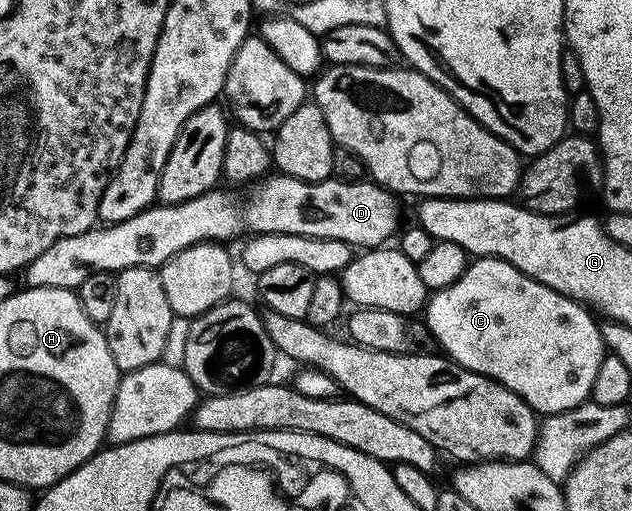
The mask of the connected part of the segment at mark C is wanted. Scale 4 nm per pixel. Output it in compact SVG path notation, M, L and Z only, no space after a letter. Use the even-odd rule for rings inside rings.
M480 259L469 264L467 271L450 288L431 294L427 332L436 336L437 343L444 348L441 349L443 356L448 360L506 386L537 414L555 415L574 411L591 398L599 367L606 356L604 345L600 342L600 329L592 322L593 314L583 304L537 283L530 283L525 289L520 285L511 285L512 276L512 266L502 260ZM508 297L512 300L512 329L508 329ZM508 345L516 349L533 349L536 354L529 361L524 357L508 357Z

